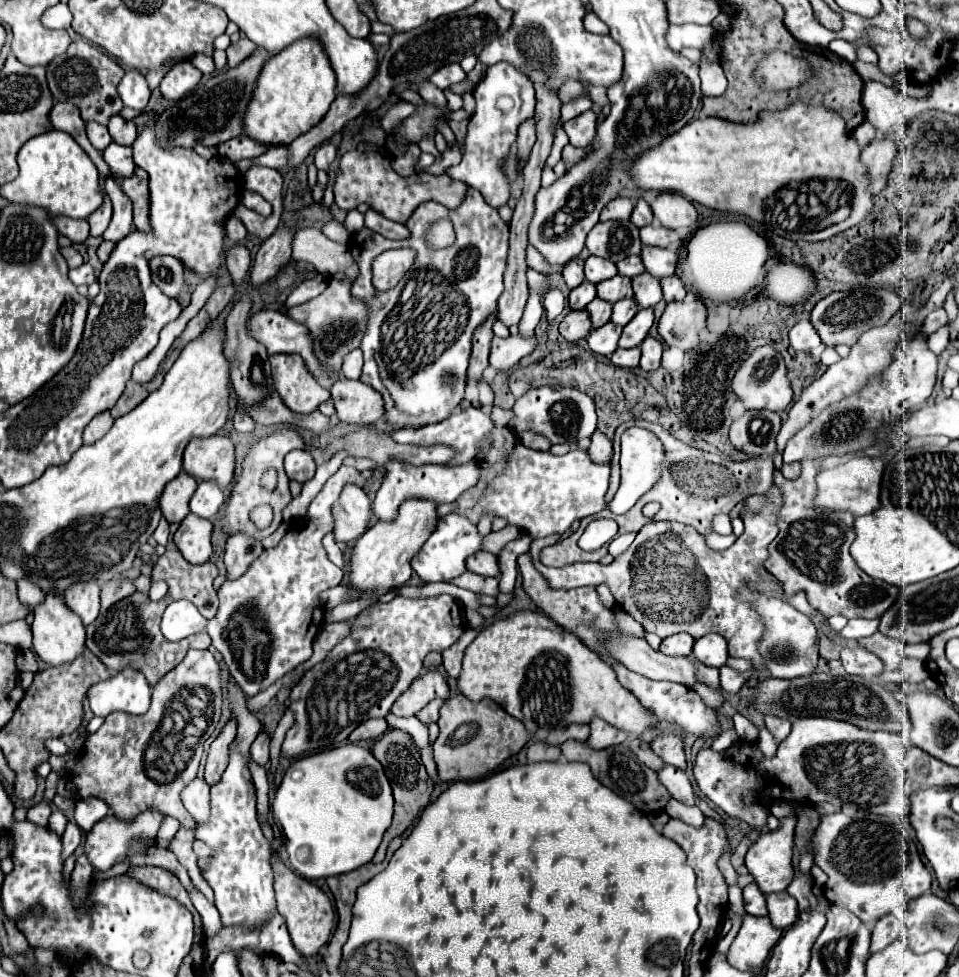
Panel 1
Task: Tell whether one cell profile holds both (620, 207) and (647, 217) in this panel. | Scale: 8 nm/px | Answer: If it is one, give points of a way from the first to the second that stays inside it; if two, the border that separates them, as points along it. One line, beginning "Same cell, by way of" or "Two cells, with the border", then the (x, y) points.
Two cells, with the border (630, 220), (632, 211), (635, 207), (634, 199)

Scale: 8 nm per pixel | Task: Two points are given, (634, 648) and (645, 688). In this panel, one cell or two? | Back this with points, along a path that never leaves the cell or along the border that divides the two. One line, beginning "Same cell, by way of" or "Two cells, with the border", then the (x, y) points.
Two cells, with the border (613, 661), (622, 663), (630, 671), (635, 671), (644, 677), (656, 681), (679, 683), (694, 690)

